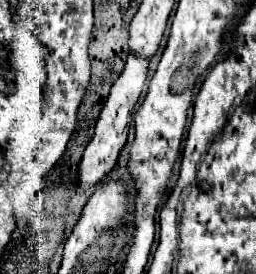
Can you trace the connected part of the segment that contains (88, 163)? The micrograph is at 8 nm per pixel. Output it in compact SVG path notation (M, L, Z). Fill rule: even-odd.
M129 56L123 74L117 78L117 82L111 88L111 94L107 96L107 102L99 114L99 122L95 124L95 134L91 138L91 142L87 144L83 158L79 162L79 188L81 190L91 190L97 184L101 184L109 172L115 168L119 152L123 150L125 142L127 142L127 134L129 134L129 126L133 122L133 108L141 96L145 78L147 78L147 58L139 58L139 56Z

